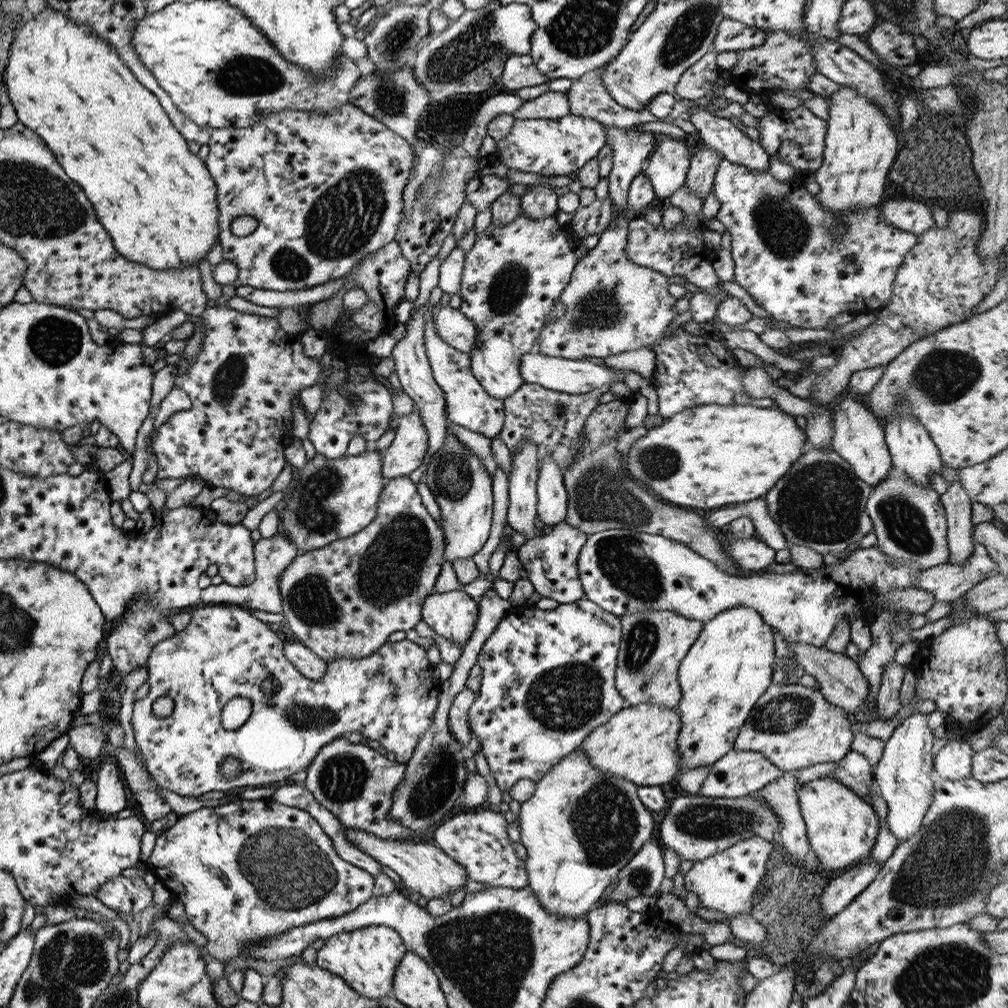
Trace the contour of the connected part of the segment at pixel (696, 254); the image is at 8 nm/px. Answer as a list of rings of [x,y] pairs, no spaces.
[[[631,217],[627,224],[627,238],[626,238],[626,255],[631,262],[637,263],[639,266],[644,266],[650,268],[651,270],[656,270],[658,273],[664,274],[666,277],[669,276],[680,276],[683,280],[697,286],[701,289],[703,294],[710,294],[715,297],[718,304],[725,298],[731,297],[725,295],[723,291],[717,290],[717,283],[720,282],[719,278],[715,275],[713,271],[713,266],[711,263],[715,258],[715,253],[707,248],[703,243],[703,228],[698,230],[685,230],[681,224],[675,224],[671,230],[665,230],[663,224],[657,224],[657,226],[651,226],[649,222],[646,222],[643,218]]]

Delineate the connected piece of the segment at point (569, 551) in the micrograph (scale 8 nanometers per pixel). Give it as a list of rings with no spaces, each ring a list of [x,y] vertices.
[[[564,520],[549,526],[543,525],[515,550],[523,571],[527,572],[526,575],[521,575],[521,579],[529,581],[534,592],[543,598],[550,598],[559,604],[579,601],[583,597],[583,588],[577,574],[577,557],[587,537],[584,532],[569,526]]]

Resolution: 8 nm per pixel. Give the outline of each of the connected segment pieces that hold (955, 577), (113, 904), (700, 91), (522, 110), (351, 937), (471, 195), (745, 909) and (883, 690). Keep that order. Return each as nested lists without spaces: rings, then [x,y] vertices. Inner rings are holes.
[[[975,543],[973,554],[961,564],[939,564],[919,573],[913,589],[925,590],[933,597],[933,603],[951,603],[963,596],[987,573],[997,572],[997,564],[989,559],[982,544]]]
[[[122,874],[113,876],[92,895],[107,908],[121,914],[131,914],[136,919],[141,910],[154,905],[150,901],[152,888],[148,887],[143,876],[133,878],[125,878]]]
[[[709,51],[683,71],[673,92],[681,99],[697,100],[711,91],[711,84],[720,72],[715,52]]]
[[[547,92],[526,101],[513,111],[513,119],[559,119],[569,114],[565,93]]]
[[[364,926],[352,931],[339,931],[326,938],[324,945],[316,951],[316,965],[339,975],[365,998],[380,999],[391,994],[393,973],[405,951],[400,936],[391,927]]]
[[[475,175],[464,188],[475,212],[484,211],[507,187],[508,181],[496,175]]]
[[[751,836],[747,840],[739,840],[725,850],[692,864],[684,874],[683,888],[695,893],[701,905],[723,912],[729,920],[735,915],[749,915],[751,905],[759,891],[759,882],[763,878],[768,854],[775,844],[763,841],[759,836]]]
[[[892,659],[886,663],[881,673],[879,691],[875,696],[876,714],[881,720],[887,720],[895,713],[899,705],[899,686],[901,686],[904,675],[903,666],[895,663]]]

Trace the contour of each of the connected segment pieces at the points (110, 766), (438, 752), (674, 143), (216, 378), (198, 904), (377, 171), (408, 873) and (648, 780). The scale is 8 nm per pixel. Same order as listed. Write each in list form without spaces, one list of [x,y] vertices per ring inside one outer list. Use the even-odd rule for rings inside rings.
[[[115,759],[103,763],[95,778],[96,797],[93,810],[103,816],[122,815],[126,809],[125,787]]]
[[[492,587],[485,590],[477,604],[478,614],[473,631],[464,642],[461,656],[453,664],[450,676],[439,687],[437,706],[431,726],[417,741],[412,755],[406,762],[402,781],[395,787],[392,794],[390,815],[394,818],[394,821],[407,827],[409,832],[417,833],[419,839],[423,836],[427,826],[441,820],[445,813],[450,812],[451,808],[455,806],[455,800],[462,793],[463,783],[468,772],[463,765],[464,750],[448,729],[448,710],[453,698],[465,688],[467,674],[469,674],[471,666],[476,663],[478,652],[481,650],[485,639],[493,633],[495,625],[506,616],[511,608],[510,602],[499,598]]]
[[[658,136],[654,150],[641,170],[652,184],[655,206],[666,205],[669,196],[684,184],[689,160],[682,140]]]
[[[226,305],[220,307],[207,307],[200,316],[203,319],[205,328],[205,337],[203,337],[203,344],[201,351],[197,354],[196,360],[183,373],[177,375],[174,379],[174,385],[186,392],[191,407],[186,410],[179,410],[172,413],[165,422],[157,426],[150,436],[150,446],[152,452],[155,454],[157,461],[157,470],[154,478],[183,478],[185,476],[196,475],[208,486],[221,488],[228,488],[234,490],[240,495],[256,496],[261,494],[263,490],[267,490],[272,485],[272,482],[279,476],[281,469],[285,466],[285,457],[283,457],[283,450],[293,441],[291,438],[291,399],[298,394],[303,388],[313,386],[317,382],[317,378],[325,372],[321,363],[318,363],[315,358],[309,358],[303,353],[303,345],[300,341],[300,334],[288,334],[285,330],[281,329],[277,319],[260,316],[257,314],[243,313],[239,310],[231,309]]]
[[[239,798],[215,807],[201,807],[195,811],[181,815],[173,826],[167,828],[165,833],[155,838],[149,858],[145,861],[149,870],[155,875],[158,882],[161,882],[169,890],[177,912],[184,920],[189,922],[195,930],[198,930],[207,939],[207,946],[204,948],[209,956],[219,960],[222,964],[229,958],[244,956],[244,950],[253,943],[257,944],[263,939],[272,939],[278,934],[310,922],[323,919],[335,918],[347,912],[351,912],[356,906],[363,904],[372,895],[374,877],[368,872],[361,870],[345,862],[335,851],[332,841],[321,831],[317,821],[300,808],[285,806],[269,799],[245,800]]]
[[[349,104],[339,107],[339,111],[327,115],[315,111],[289,111],[263,115],[252,126],[235,128],[213,128],[209,130],[207,146],[209,154],[203,160],[206,169],[216,184],[216,201],[218,204],[218,239],[222,248],[222,260],[232,262],[238,270],[237,280],[241,285],[252,286],[263,290],[303,290],[314,287],[336,278],[347,275],[353,265],[360,262],[364,256],[371,254],[394,240],[399,215],[402,209],[402,192],[410,172],[412,172],[413,152],[409,144],[399,138],[392,130],[381,122],[367,116],[355,106]],[[247,215],[258,220],[257,228],[251,234],[239,238],[229,232],[229,224],[235,216]]]
[[[344,830],[347,842],[354,845],[367,856],[374,858],[379,864],[387,866],[401,878],[407,891],[418,892],[423,898],[439,898],[444,894],[452,894],[457,888],[464,888],[468,879],[465,869],[449,858],[440,848],[433,843],[401,842],[398,839],[381,840],[373,834],[365,834],[361,830]]]
[[[641,704],[637,706],[623,707],[619,712],[602,725],[596,726],[583,739],[582,751],[588,756],[590,763],[605,776],[615,775],[631,781],[636,786],[655,786],[663,782],[676,780],[678,774],[678,732],[680,729],[680,714],[677,706],[668,709],[663,705]]]

